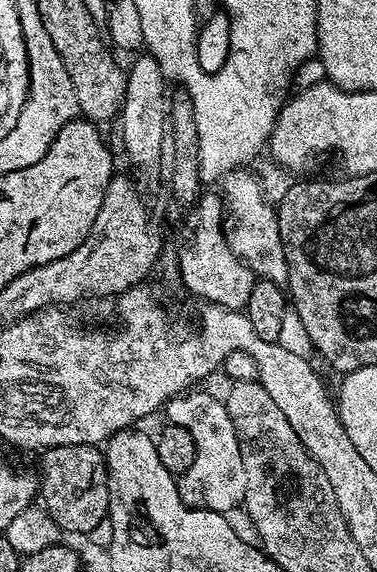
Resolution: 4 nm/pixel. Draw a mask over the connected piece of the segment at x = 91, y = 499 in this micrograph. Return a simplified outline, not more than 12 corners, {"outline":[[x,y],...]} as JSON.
{"outline":[[96,445],[44,450],[39,497],[58,529],[89,533],[109,515]]}

